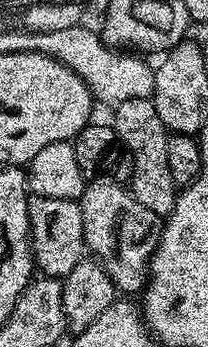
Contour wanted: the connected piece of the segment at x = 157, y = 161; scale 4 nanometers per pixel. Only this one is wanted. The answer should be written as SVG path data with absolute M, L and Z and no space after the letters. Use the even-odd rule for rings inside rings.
M152 98L132 99L116 104L117 116L111 119L119 143L129 150L133 158L133 185L131 192L141 205L160 217L167 217L173 212L173 206L179 194L179 188L171 177L171 169L167 165L167 141L169 135L159 113L156 112Z

